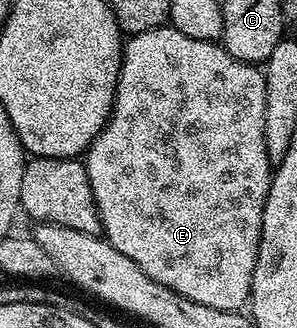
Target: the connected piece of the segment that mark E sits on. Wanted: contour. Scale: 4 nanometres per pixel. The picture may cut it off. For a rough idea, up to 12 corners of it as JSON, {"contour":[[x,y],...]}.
{"contour":[[170,25],[122,47],[88,148],[103,238],[249,302],[266,81]]}

